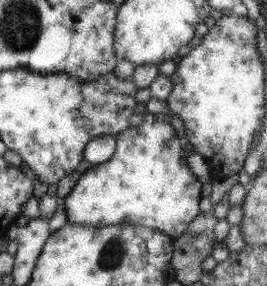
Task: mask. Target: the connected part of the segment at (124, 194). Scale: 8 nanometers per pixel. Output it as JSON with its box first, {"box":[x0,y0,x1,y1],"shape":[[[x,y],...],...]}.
{"box":[63,114,201,239],"shape":[[[144,114],[140,125],[131,126],[117,133],[115,137],[116,146],[113,155],[103,163],[89,166],[63,199],[66,221],[100,228],[106,225],[135,224],[157,230],[169,237],[173,236],[174,239],[179,237],[191,219],[199,213],[197,203],[199,203],[201,183],[187,169],[181,141],[169,123],[169,116]]]}

